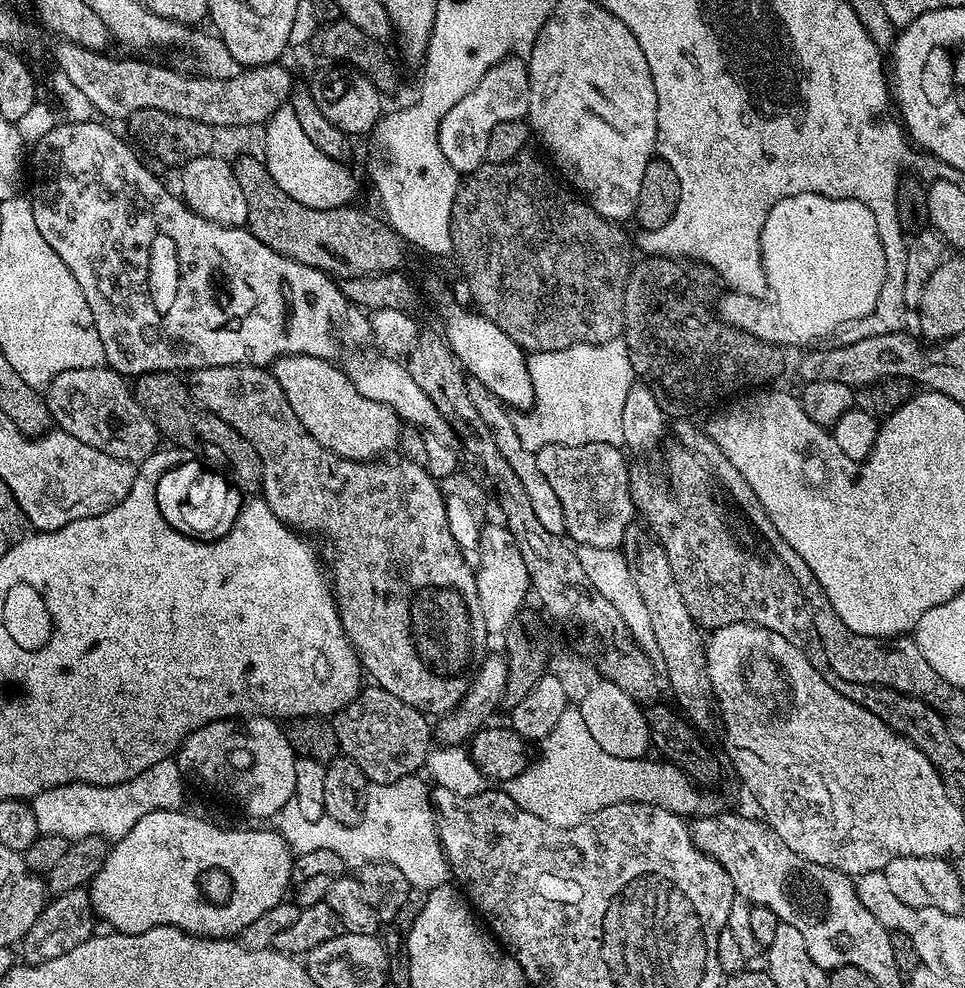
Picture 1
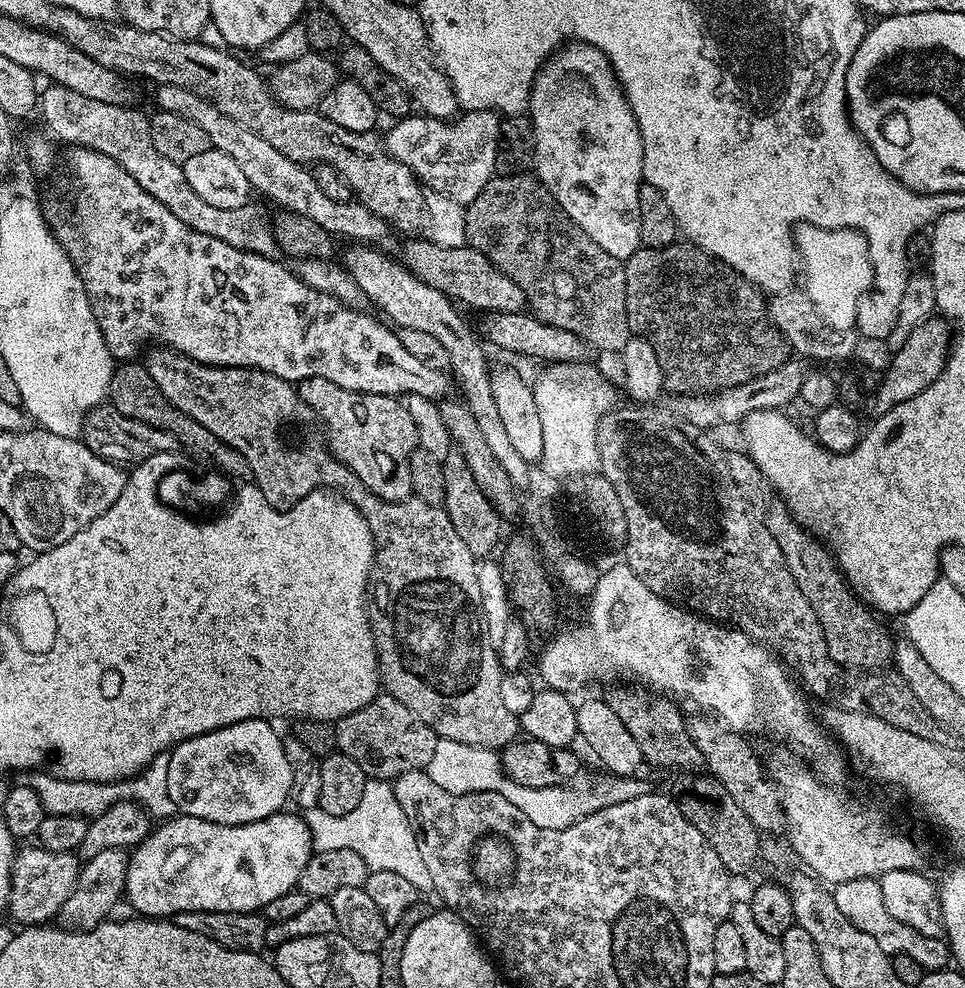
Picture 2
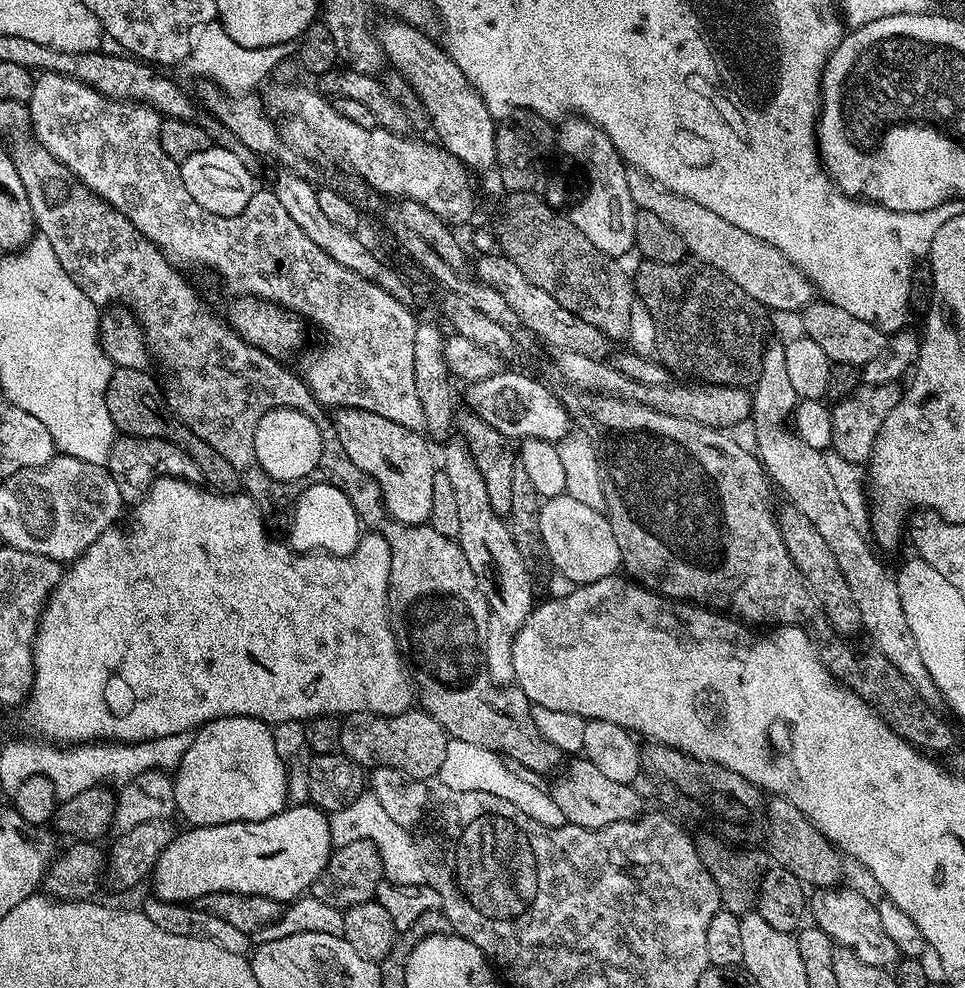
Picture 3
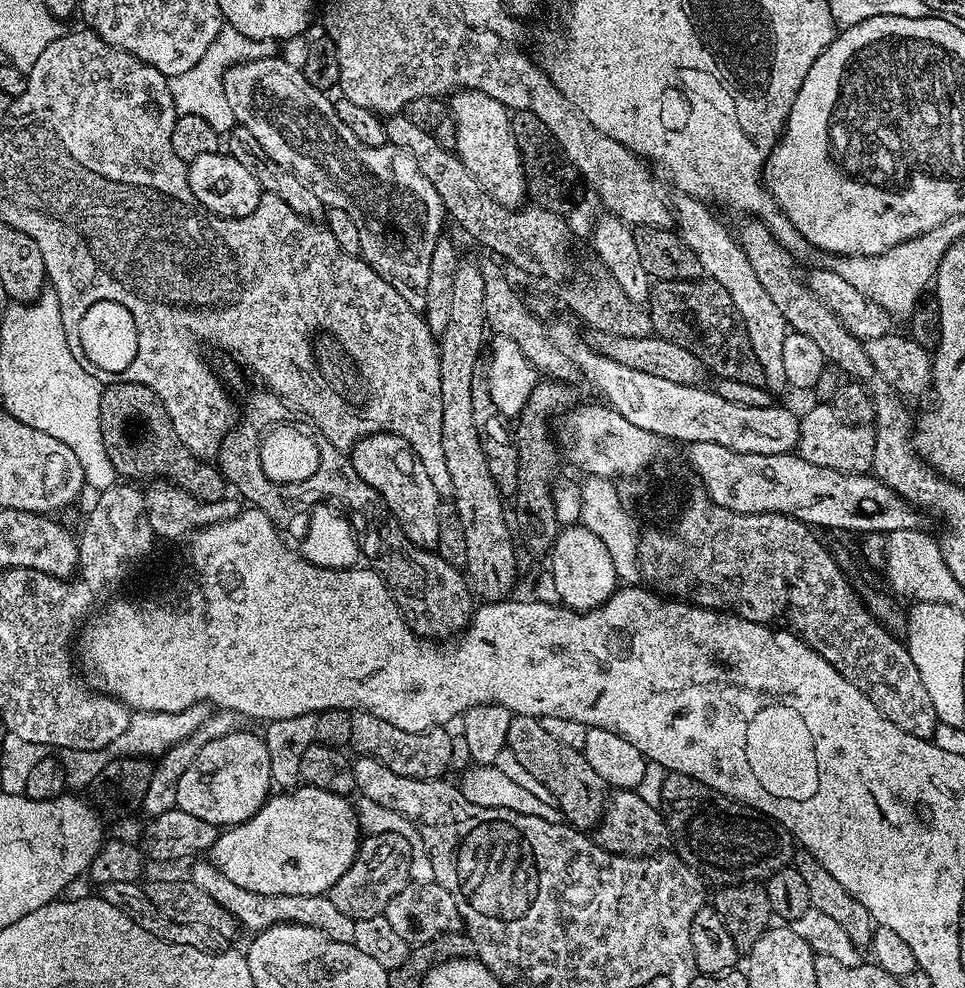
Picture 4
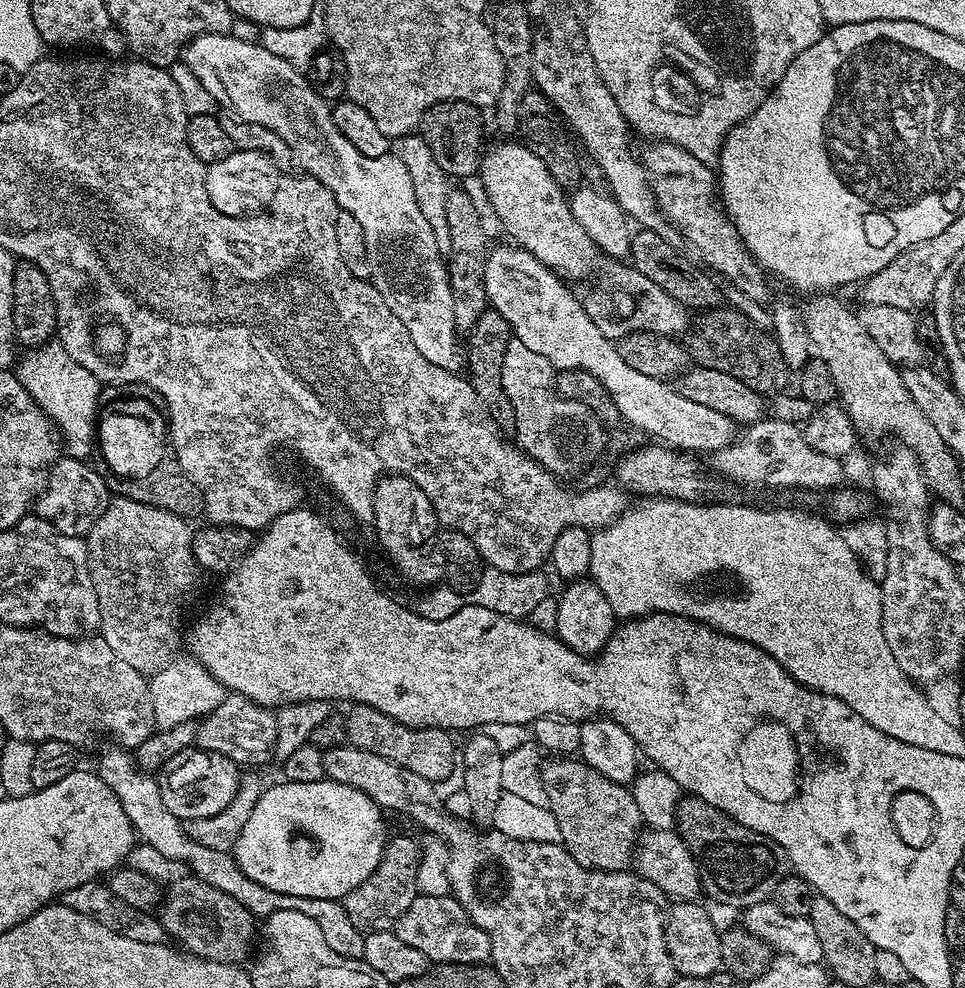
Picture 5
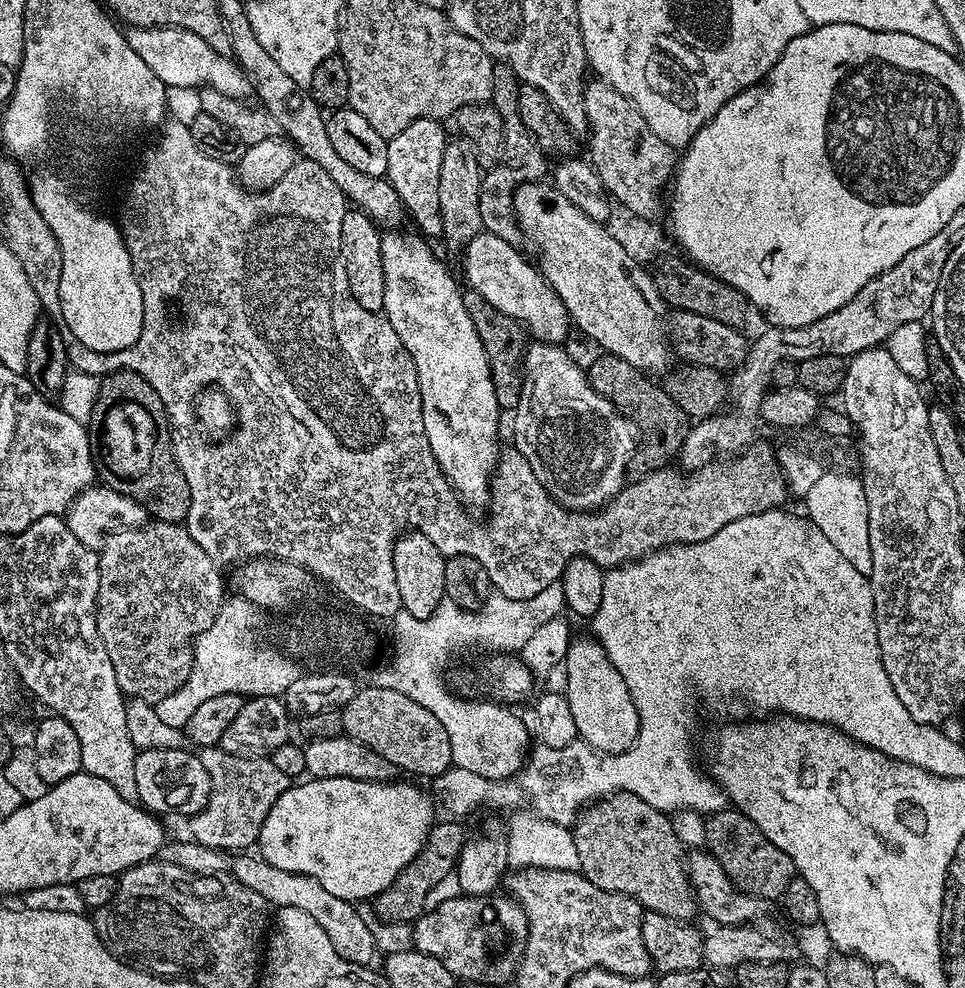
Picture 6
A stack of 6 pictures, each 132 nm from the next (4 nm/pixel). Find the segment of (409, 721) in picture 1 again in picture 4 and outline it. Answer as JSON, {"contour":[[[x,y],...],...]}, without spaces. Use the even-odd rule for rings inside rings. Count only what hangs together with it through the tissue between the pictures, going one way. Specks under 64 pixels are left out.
{"contour":[[[352,712],[350,748],[356,751],[357,757],[369,756],[382,762],[382,766],[390,766],[394,774],[419,780],[439,780],[452,764],[452,740],[444,732],[447,731],[440,726],[428,732],[407,732],[398,730],[398,726],[390,726],[390,722],[382,722],[382,718],[374,718],[369,712]]]}

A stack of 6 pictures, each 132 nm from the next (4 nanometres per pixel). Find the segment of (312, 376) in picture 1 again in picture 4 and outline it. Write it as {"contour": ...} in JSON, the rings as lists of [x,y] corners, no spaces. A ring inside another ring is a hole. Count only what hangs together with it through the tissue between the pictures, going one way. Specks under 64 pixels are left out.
{"contour":[[[376,432],[372,436],[363,436],[350,449],[354,470],[363,482],[368,483],[384,500],[384,504],[400,524],[409,544],[420,548],[435,549],[438,542],[438,510],[442,503],[442,494],[434,490],[426,466],[414,454],[414,450],[400,436],[393,432]]]}

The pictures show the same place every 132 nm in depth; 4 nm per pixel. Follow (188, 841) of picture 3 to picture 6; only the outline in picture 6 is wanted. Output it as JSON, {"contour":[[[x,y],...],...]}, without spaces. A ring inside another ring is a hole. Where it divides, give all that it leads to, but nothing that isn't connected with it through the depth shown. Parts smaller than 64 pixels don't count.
{"contour":[[[308,778],[293,783],[281,794],[278,802],[274,802],[266,822],[262,824],[259,855],[270,862],[270,866],[278,866],[278,870],[301,872],[322,882],[322,886],[337,898],[353,902],[371,901],[382,894],[398,874],[410,866],[410,862],[414,862],[416,855],[424,849],[437,819],[437,805],[431,795],[428,797],[426,793],[419,792],[412,784],[396,783],[366,782],[354,778]]]}

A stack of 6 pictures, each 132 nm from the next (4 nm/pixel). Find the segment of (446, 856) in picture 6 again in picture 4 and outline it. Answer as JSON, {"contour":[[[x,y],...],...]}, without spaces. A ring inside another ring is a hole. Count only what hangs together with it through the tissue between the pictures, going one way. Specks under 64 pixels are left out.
{"contour":[[[399,834],[365,835],[360,841],[354,862],[332,889],[327,892],[330,902],[351,920],[383,916],[390,898],[410,883],[410,846]]]}

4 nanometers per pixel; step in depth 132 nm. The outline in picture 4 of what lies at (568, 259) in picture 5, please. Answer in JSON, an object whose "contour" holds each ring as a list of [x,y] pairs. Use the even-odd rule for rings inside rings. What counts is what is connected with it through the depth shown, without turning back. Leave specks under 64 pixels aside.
{"contour":[[[456,90],[451,93],[450,107],[454,126],[456,127],[455,153],[459,156],[462,166],[474,174],[474,182],[507,208],[518,208],[525,203],[524,167],[518,154],[518,146],[512,133],[510,109],[502,106],[502,102],[494,102],[481,92]]]}

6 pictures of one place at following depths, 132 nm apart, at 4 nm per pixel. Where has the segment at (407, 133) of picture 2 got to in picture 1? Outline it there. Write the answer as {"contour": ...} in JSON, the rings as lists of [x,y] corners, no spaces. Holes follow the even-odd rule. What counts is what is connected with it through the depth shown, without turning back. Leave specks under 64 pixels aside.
{"contour":[[[519,55],[505,56],[494,66],[490,66],[490,70],[486,70],[486,74],[482,74],[478,86],[474,86],[474,90],[470,94],[466,94],[466,98],[462,98],[462,102],[454,105],[442,118],[440,123],[440,154],[443,163],[457,174],[476,171],[486,161],[486,145],[490,142],[490,134],[494,131],[494,126],[498,126],[498,122],[506,122],[507,120],[524,120],[527,115],[528,65]]]}

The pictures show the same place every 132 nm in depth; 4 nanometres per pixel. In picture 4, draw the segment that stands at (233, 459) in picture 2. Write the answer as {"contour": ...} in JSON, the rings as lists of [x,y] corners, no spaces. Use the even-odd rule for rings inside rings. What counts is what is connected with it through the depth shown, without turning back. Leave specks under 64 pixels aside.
{"contour":[[[134,382],[107,385],[100,393],[100,425],[102,442],[106,446],[106,454],[110,454],[110,462],[116,467],[117,477],[132,482],[164,477],[207,504],[225,499],[223,473],[207,459],[193,456],[186,446],[182,446],[168,420],[166,406],[162,406],[154,390]]]}

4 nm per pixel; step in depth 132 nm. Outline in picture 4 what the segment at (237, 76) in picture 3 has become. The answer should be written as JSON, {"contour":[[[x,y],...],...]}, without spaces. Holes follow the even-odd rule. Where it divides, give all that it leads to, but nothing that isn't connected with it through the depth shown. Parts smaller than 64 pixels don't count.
{"contour":[[[227,26],[220,29],[218,38],[210,42],[210,50],[202,54],[202,59],[190,70],[184,71],[183,74],[171,77],[168,85],[170,94],[174,98],[174,106],[179,115],[194,114],[198,118],[203,118],[214,130],[221,134],[227,134],[237,127],[234,118],[234,110],[230,110],[230,101],[226,98],[224,89],[224,76],[230,71],[235,64],[241,63],[247,56],[249,60],[275,56],[278,52],[277,41],[259,40],[258,38],[246,38],[246,34],[238,34],[238,30]]]}

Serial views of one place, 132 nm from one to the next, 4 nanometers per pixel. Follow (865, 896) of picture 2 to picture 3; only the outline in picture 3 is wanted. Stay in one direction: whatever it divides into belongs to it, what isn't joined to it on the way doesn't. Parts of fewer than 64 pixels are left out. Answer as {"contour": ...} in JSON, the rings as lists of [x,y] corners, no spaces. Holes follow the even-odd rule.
{"contour":[[[837,886],[835,888],[817,888],[810,896],[810,916],[818,927],[832,939],[833,945],[848,948],[852,953],[875,968],[887,969],[895,965],[898,953],[894,942],[882,930],[882,918],[876,904],[868,901],[860,892],[852,888]],[[889,964],[889,965],[888,965]]]}

